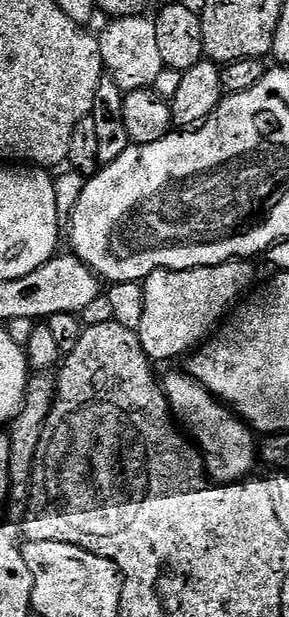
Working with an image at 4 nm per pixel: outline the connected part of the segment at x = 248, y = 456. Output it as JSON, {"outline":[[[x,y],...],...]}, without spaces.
{"outline":[[[176,387],[170,391],[170,402],[176,409],[180,409],[184,403],[185,409],[192,411],[192,415],[196,419],[204,419],[208,415],[208,420],[197,429],[197,440],[195,439],[199,450],[206,456],[207,474],[211,478],[213,475],[216,478],[213,480],[220,485],[251,476],[253,474],[252,466],[258,463],[258,439],[257,436],[252,436],[253,428],[239,414],[229,410],[223,402],[217,401],[211,394],[205,393],[203,390],[200,391],[192,391],[184,399],[183,389]]]}

